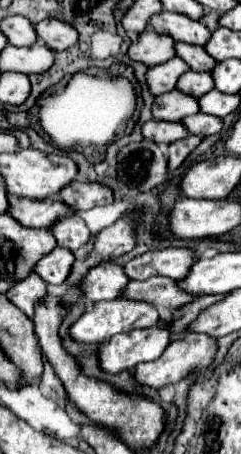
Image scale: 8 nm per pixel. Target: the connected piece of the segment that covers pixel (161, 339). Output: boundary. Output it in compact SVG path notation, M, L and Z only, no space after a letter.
M161 318L155 326L135 332L125 332L113 336L109 342L101 344L99 362L105 372L121 372L125 368L133 370L141 362L157 360L167 344L171 342L171 318Z

